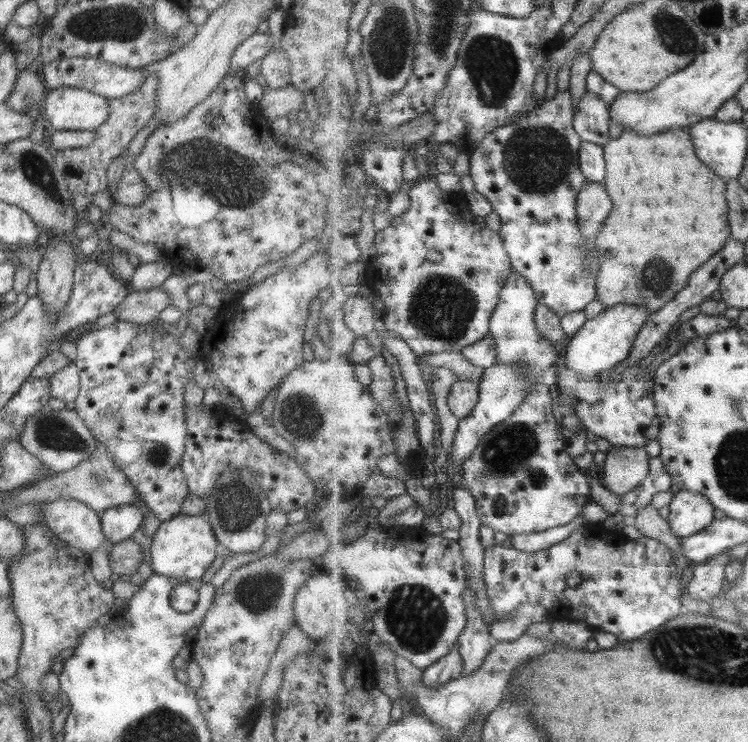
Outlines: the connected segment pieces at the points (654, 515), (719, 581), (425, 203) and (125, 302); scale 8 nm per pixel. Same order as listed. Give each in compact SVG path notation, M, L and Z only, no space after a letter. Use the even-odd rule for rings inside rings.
M649 503L640 510L638 516L634 516L634 519L636 520L635 526L643 535L652 539L659 539L659 542L664 542L667 546L670 546L672 554L680 567L684 564L690 564L682 554L680 537L673 532L670 522L665 518L661 518L659 509L653 508Z
M727 549L707 564L692 565L693 576L687 585L690 597L709 603L712 599L722 596L726 577L725 566L731 561L730 556L732 556L732 549Z
M430 173L407 185L409 208L395 213L389 228L371 233L367 265L360 273L361 286L379 296L384 303L385 328L395 332L420 357L429 353L463 351L486 338L500 294L514 270L499 232L491 230L485 218L474 216L465 204L455 204L455 193L439 188L437 182L435 174ZM431 250L440 252L441 260L429 261L427 254Z
M160 287L149 290L129 290L113 311L117 320L133 324L148 324L158 319L159 313L169 306L167 293Z

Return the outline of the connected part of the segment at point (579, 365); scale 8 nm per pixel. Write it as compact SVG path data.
M631 304L606 308L594 319L587 320L581 331L570 339L564 356L565 367L575 370L575 373L589 381L599 378L599 374L612 372L633 352L635 340L649 316L651 313L645 307Z

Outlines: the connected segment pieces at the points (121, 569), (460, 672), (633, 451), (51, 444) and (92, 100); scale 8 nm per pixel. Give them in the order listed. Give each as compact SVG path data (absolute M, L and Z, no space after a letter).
M133 539L116 542L108 550L110 571L117 575L131 575L139 568L143 556L141 547Z
M456 647L439 662L422 670L424 683L429 688L441 688L451 681L465 676L464 666L463 657L459 654L458 647Z
M645 447L614 448L603 466L603 485L620 498L635 490L649 476L650 458Z
M48 406L41 407L33 416L25 419L19 435L19 444L53 473L72 469L77 463L88 458L93 450L97 450L93 435L73 409L51 410Z
M50 89L44 99L43 117L49 131L95 131L109 114L107 99L85 89Z

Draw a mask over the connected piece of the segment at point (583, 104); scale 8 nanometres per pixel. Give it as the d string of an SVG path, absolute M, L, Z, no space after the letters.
M587 91L578 104L579 112L574 118L574 127L585 142L605 146L612 138L610 135L611 110L599 95Z

